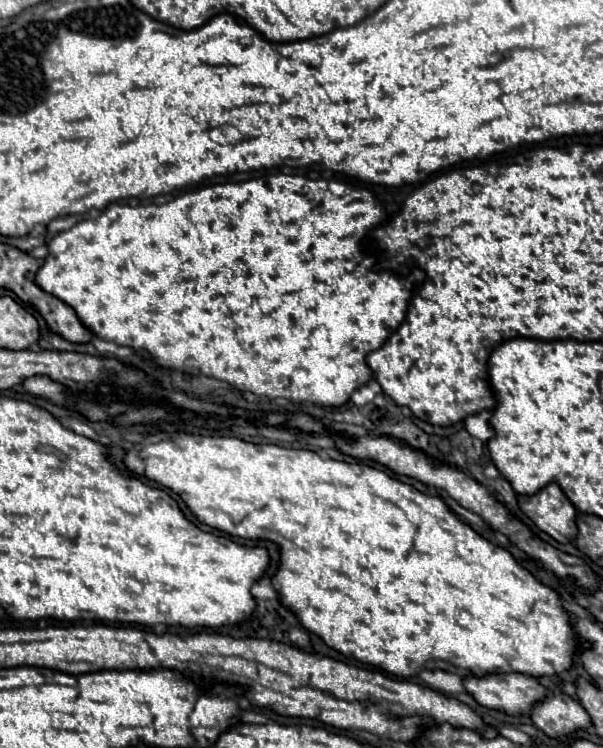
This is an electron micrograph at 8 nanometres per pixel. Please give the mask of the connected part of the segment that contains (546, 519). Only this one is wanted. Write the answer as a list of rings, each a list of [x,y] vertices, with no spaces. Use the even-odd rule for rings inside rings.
[[[548,483],[536,495],[520,495],[518,505],[540,531],[548,533],[558,543],[570,543],[576,539],[576,507],[556,483]]]

